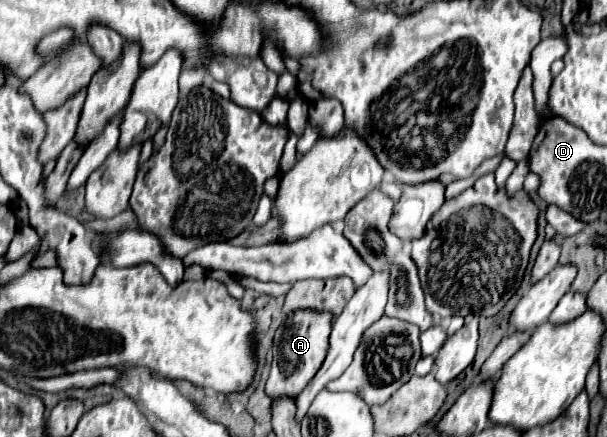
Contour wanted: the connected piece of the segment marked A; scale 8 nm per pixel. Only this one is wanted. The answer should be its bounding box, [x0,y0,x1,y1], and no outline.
[266,311,332,401]

